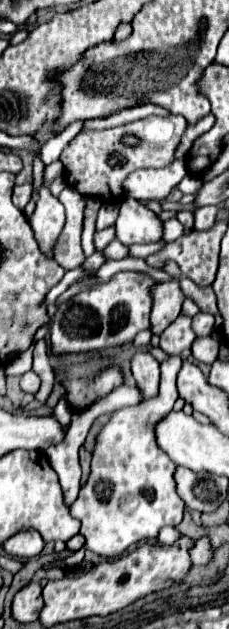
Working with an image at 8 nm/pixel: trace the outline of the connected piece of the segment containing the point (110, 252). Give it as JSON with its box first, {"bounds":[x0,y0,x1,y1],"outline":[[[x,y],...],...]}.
{"bounds":[104,239,128,260],"outline":[[[114,239],[104,250],[104,255],[108,260],[122,259],[128,256],[128,248],[117,239]]]}

